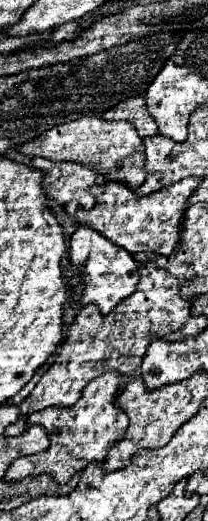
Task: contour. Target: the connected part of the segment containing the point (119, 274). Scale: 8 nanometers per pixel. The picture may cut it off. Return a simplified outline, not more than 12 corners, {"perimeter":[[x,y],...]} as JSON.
{"perimeter":[[78,226],[68,262],[78,304],[108,314],[140,282],[132,254]]}

